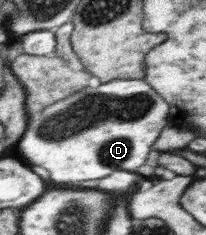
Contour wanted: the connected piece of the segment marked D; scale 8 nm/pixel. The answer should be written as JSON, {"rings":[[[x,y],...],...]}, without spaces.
{"rings":[[[115,79],[95,88],[87,86],[61,101],[85,99],[87,95],[95,95],[95,125],[59,141],[35,137],[26,130],[17,143],[19,153],[31,165],[49,171],[49,179],[55,183],[91,181],[107,177],[113,171],[139,169],[147,161],[151,145],[160,137],[161,129],[167,125],[170,105],[155,89],[149,87],[145,79]]]}

